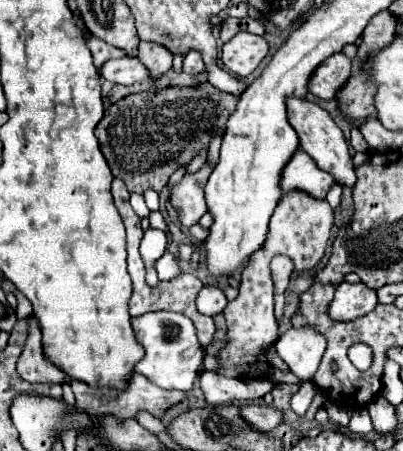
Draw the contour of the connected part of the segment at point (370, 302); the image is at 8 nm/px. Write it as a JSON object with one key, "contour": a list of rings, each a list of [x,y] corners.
{"contour":[[[342,282],[336,288],[334,300],[328,306],[328,316],[336,322],[346,322],[368,314],[376,304],[378,304],[376,290],[366,288],[362,282],[358,284]]]}

